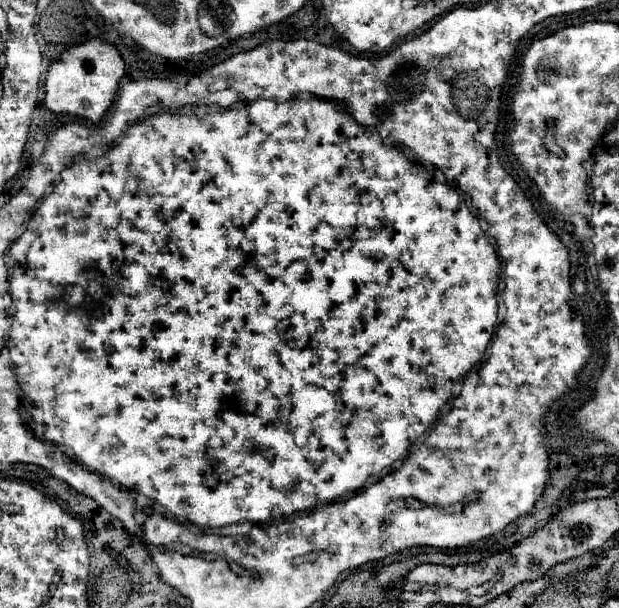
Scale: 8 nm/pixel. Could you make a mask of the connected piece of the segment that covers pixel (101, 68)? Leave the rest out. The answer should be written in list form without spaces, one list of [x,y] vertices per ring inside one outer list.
[[[88,40],[80,46],[72,46],[50,66],[44,104],[56,114],[72,114],[98,124],[116,96],[124,68],[118,50],[104,40]]]

